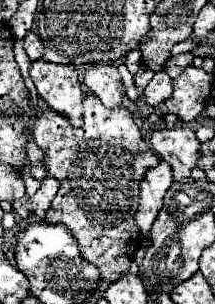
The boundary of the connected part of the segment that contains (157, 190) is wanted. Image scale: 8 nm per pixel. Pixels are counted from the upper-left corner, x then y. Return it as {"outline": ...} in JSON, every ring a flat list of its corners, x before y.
{"outline":[[161,161,157,167,149,169,149,173,145,175,145,179,141,181,141,205,135,213,135,221,141,229,143,235,149,233,153,221,157,219,161,207,163,207,163,197,167,193,167,189,173,183,173,173,169,169,169,165,165,165,165,161]]}

